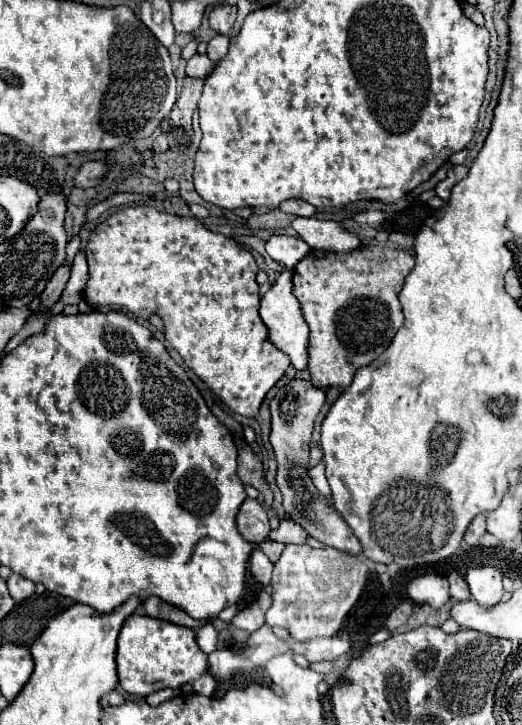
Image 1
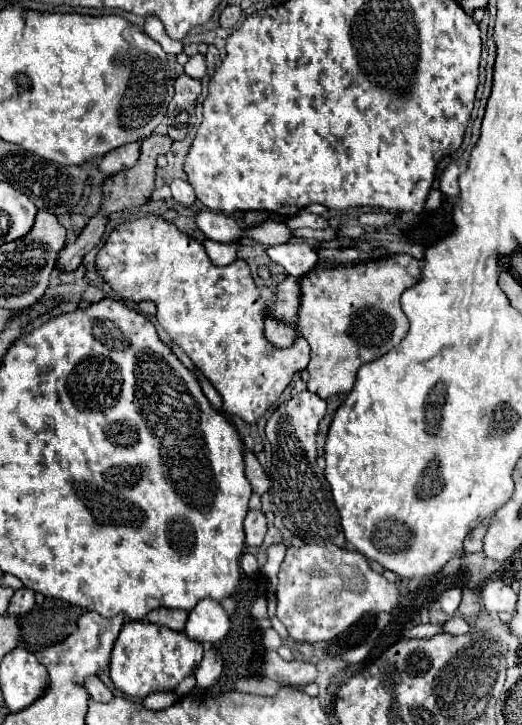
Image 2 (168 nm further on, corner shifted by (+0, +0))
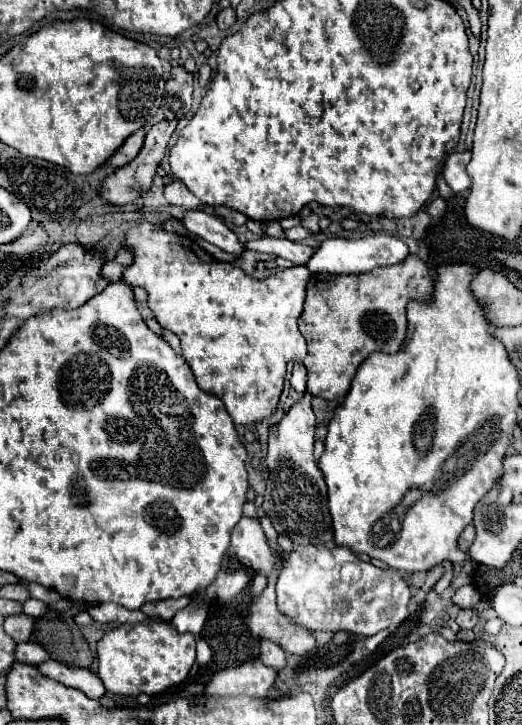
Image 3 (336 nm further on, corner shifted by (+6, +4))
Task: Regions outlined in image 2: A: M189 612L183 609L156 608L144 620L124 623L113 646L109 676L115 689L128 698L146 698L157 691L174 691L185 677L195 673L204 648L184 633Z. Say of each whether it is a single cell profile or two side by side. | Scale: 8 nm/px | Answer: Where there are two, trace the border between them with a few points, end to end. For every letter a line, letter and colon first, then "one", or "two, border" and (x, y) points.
A: two, border (145, 620), (164, 625), (183, 632)

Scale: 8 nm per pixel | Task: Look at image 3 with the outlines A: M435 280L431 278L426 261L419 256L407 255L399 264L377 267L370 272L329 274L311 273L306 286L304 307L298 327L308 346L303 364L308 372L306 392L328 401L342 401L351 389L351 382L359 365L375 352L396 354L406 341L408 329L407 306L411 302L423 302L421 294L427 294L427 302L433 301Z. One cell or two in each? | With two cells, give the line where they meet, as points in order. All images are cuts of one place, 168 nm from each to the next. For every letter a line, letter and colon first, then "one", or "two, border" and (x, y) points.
A: one

